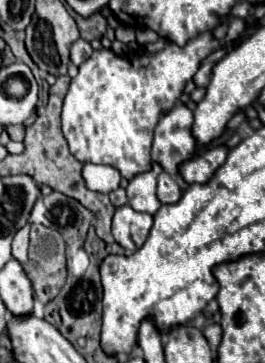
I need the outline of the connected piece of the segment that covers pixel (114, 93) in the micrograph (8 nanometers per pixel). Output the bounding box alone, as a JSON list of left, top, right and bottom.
[62,33,218,179]

